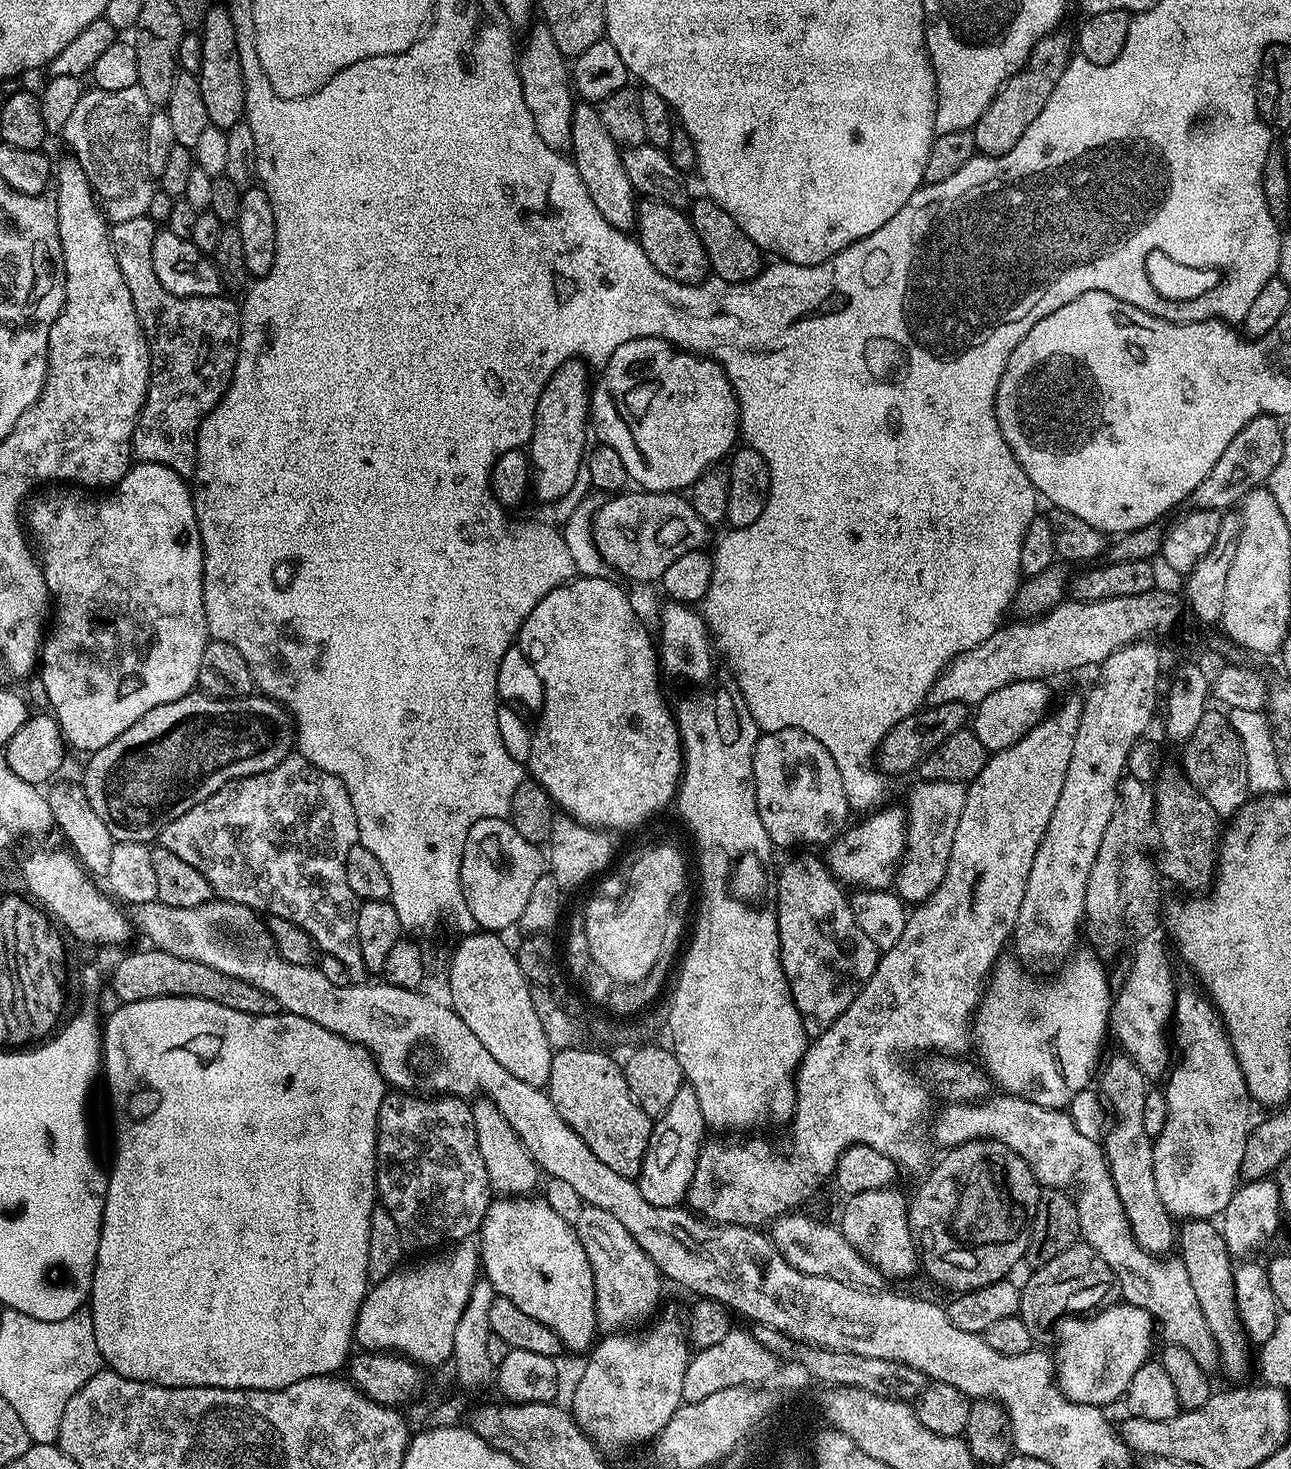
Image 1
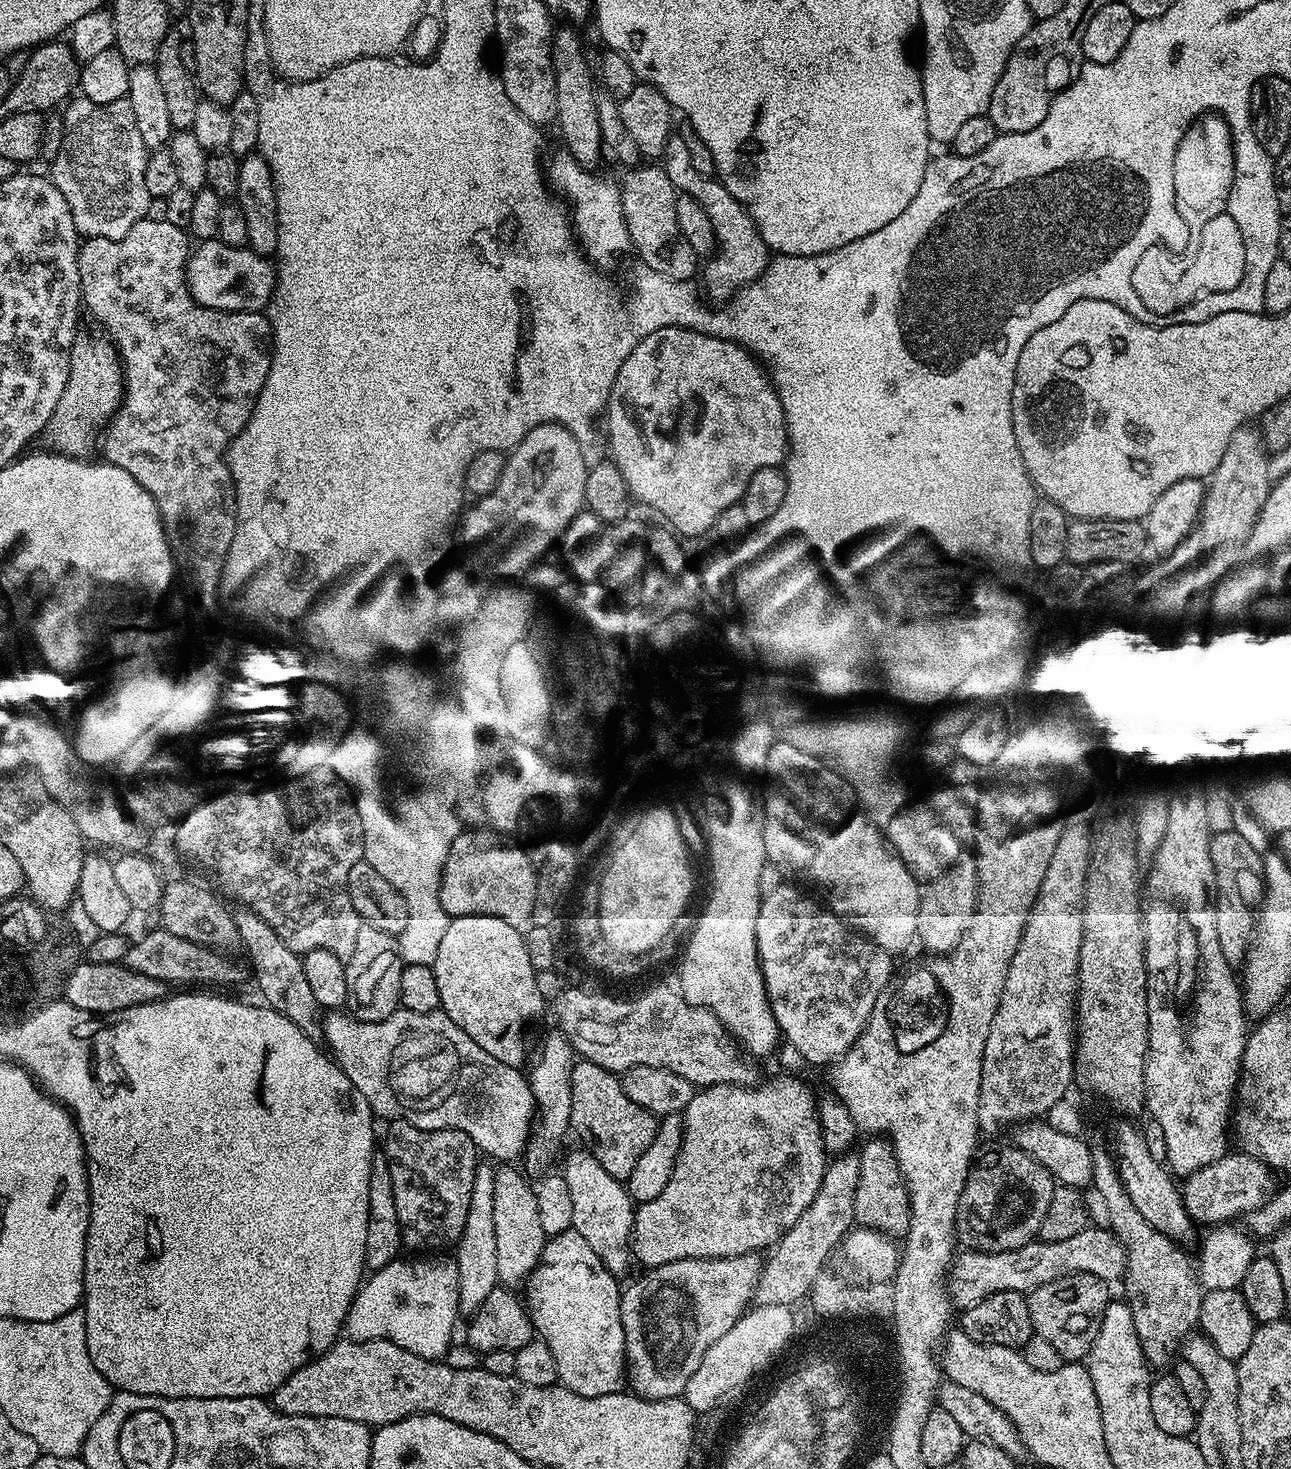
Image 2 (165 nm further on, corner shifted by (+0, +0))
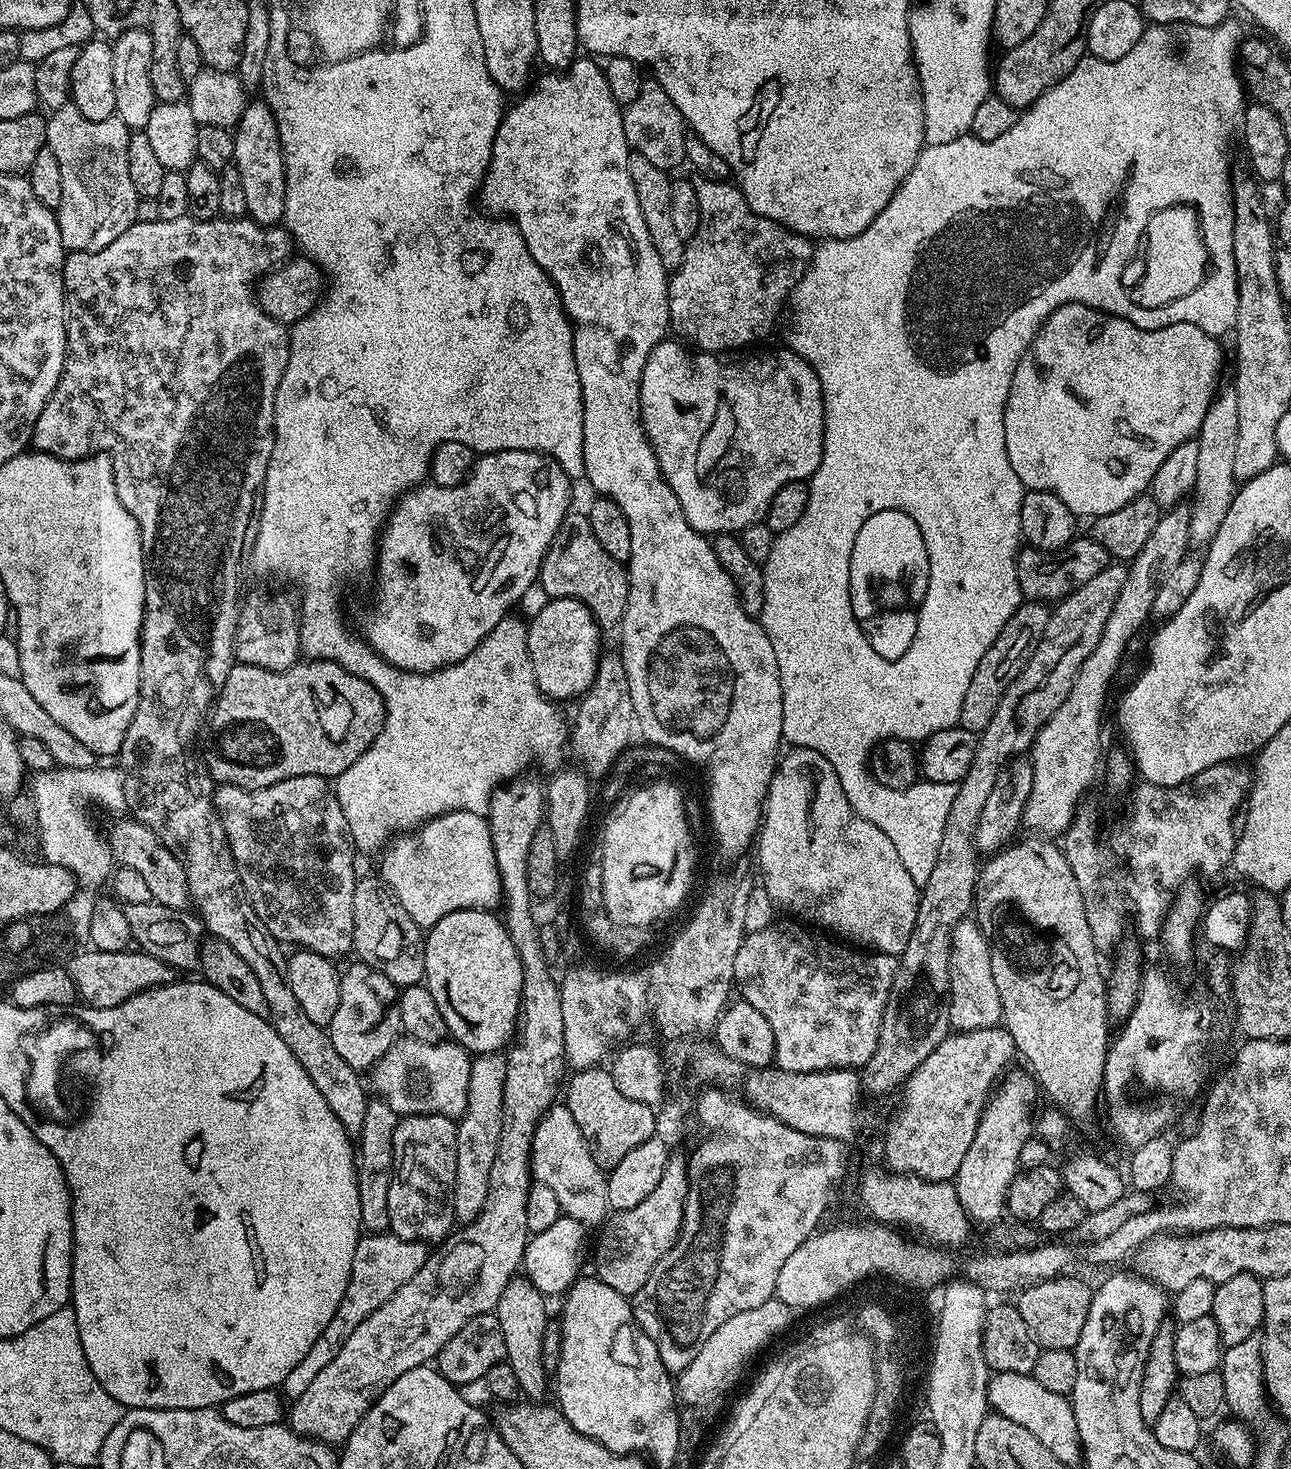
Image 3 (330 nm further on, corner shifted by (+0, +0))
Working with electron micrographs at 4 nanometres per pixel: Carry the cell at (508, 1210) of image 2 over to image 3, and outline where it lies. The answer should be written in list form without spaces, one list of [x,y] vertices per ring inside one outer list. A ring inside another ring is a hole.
[[[513,1278],[502,1290],[495,1306],[496,1317],[502,1326],[502,1338],[506,1338],[506,1363],[518,1377],[521,1393],[529,1401],[540,1402],[550,1392],[550,1376],[544,1370],[542,1362],[542,1334],[550,1323],[548,1316],[549,1301],[527,1278]]]

